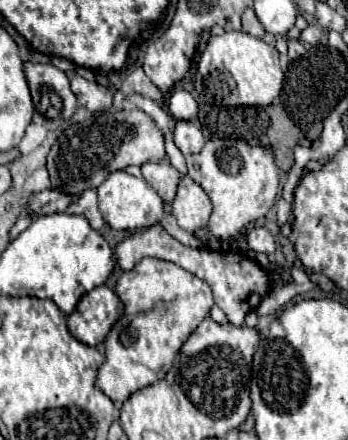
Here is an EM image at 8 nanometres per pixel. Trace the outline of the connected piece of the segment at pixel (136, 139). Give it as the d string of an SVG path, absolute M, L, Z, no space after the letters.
M139 108L103 110L95 112L83 124L71 124L51 146L47 156L47 170L51 186L67 194L81 194L97 188L111 172L123 170L129 164L141 166L145 162L161 162L165 158L165 136L151 116Z

